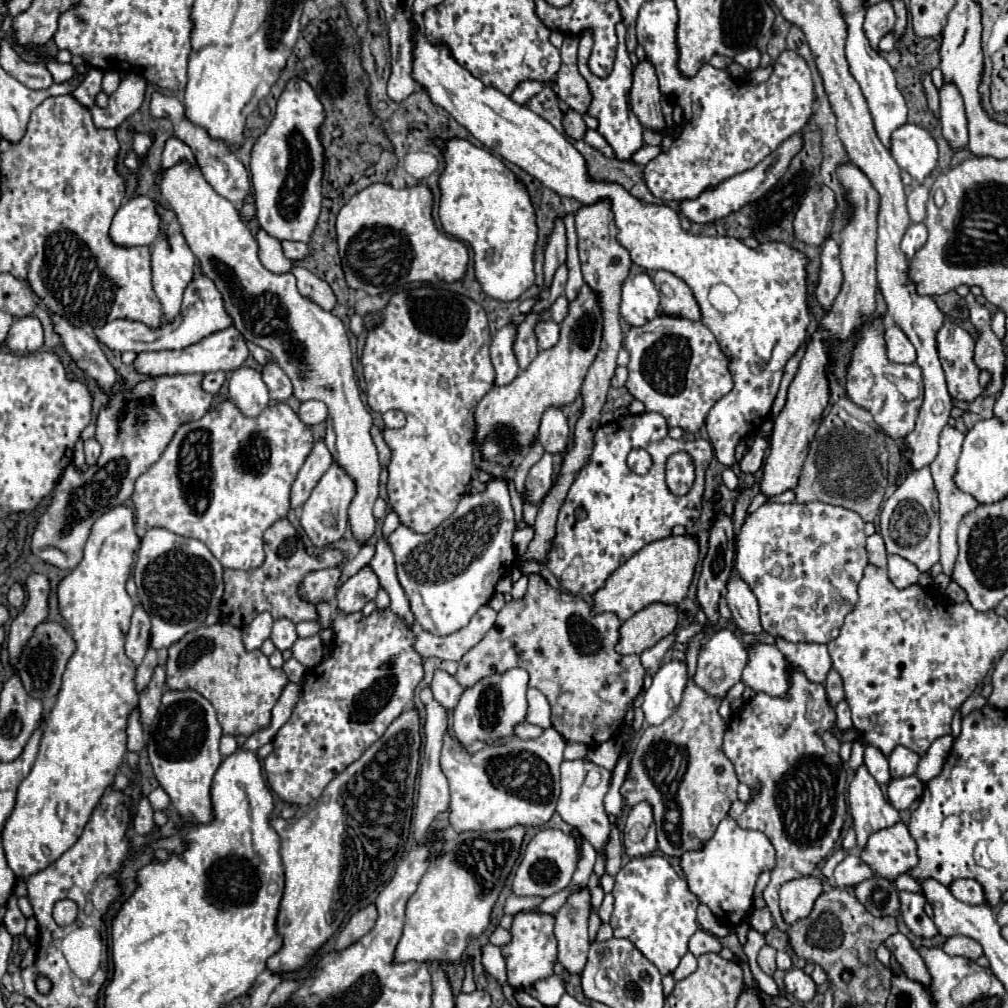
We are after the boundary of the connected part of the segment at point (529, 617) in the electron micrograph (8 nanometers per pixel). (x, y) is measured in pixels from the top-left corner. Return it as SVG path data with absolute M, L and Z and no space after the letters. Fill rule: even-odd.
M540 575L528 577L528 593L520 601L510 601L502 607L496 617L494 627L484 635L484 639L472 647L462 659L456 679L462 687L472 687L476 681L492 675L504 673L512 667L522 667L530 673L530 687L540 689L552 707L552 727L566 739L584 745L594 745L614 737L622 723L628 705L642 689L644 667L638 655L618 655L614 645L618 643L620 619L614 613L600 613L590 617L590 605L572 593L552 589Z

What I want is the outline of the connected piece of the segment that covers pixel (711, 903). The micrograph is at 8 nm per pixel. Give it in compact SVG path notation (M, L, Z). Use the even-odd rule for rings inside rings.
M726 817L714 837L704 845L700 853L684 853L682 869L690 891L708 905L714 917L722 921L742 921L752 913L754 885L764 871L772 871L776 865L776 853L770 839L762 831L750 831L738 827L738 823Z

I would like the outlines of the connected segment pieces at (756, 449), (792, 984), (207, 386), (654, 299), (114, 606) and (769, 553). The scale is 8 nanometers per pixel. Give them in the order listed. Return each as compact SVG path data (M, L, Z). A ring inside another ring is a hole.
M756 437L754 445L750 447L750 451L740 461L740 471L742 473L756 473L762 467L762 459L764 459L766 447L768 447L768 441L762 439L762 437Z
M790 969L786 971L786 977L784 977L784 987L790 995L794 995L798 1001L806 1003L806 1001L812 1001L814 993L816 993L816 985L814 981L802 971L802 969Z
M216 371L216 373L206 373L204 379L202 379L202 389L208 391L208 393L218 393L220 385L224 383L224 373L222 371Z
M636 273L622 285L620 315L634 327L644 325L658 315L658 301L660 291L652 279L646 273Z
M118 505L94 521L90 537L84 545L82 561L58 583L58 609L76 641L76 649L66 665L66 673L62 675L62 687L56 695L56 703L46 715L36 763L28 777L20 783L16 807L2 831L6 859L18 879L26 879L28 875L48 867L78 841L94 807L106 787L114 781L124 759L126 721L130 711L138 707L138 691L134 685L136 665L124 653L124 637L134 611L134 601L126 593L126 581L130 577L130 567L138 545L140 539L134 531L134 513L128 505ZM42 845L46 845L46 853L42 851Z
M764 503L754 513L746 515L736 541L736 571L754 591L760 603L760 623L772 637L786 641L830 643L838 637L838 629L846 613L854 609L858 601L856 587L868 565L864 521L858 513L826 505L826 503Z

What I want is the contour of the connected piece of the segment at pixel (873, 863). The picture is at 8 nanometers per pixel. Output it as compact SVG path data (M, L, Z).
M902 821L872 833L870 841L866 841L866 849L860 851L860 859L870 865L874 873L890 879L892 883L898 875L914 869L918 863L914 839Z

